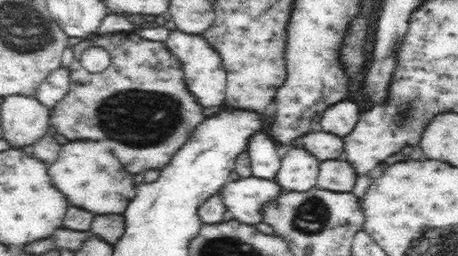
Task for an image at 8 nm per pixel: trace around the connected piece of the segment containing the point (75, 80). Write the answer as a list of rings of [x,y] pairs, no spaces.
[[[90,37],[81,42],[79,40],[73,42],[74,59],[68,67],[69,77],[71,77],[69,92],[50,110],[50,126],[69,141],[105,140],[105,138],[123,140],[123,144],[113,144],[111,150],[121,160],[120,163],[125,166],[125,170],[132,174],[142,173],[151,168],[165,167],[169,164],[173,154],[189,140],[189,136],[205,120],[203,106],[187,89],[183,70],[177,58],[174,58],[173,53],[167,49],[164,42],[142,39],[145,40],[145,44],[153,42],[153,52],[157,44],[157,56],[151,54],[151,58],[147,60],[125,60],[125,58],[119,58],[119,54],[109,52],[111,64],[107,70],[99,74],[87,72],[79,62],[81,53],[91,46],[93,39]]]

